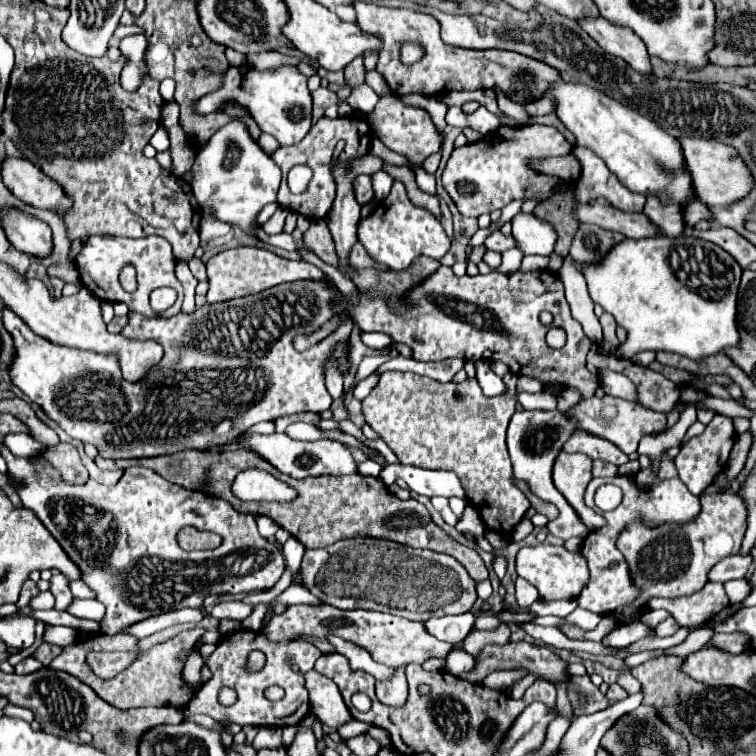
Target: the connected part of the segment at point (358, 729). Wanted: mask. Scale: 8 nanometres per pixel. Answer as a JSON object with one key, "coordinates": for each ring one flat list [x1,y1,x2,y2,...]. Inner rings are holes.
{"coordinates":[[352,720,352,722,346,722,344,726,342,726,342,738,344,740,348,740,352,738,352,736,358,736,358,734,362,734,364,730,368,732,368,724,364,724,364,722,360,722,358,720]]}

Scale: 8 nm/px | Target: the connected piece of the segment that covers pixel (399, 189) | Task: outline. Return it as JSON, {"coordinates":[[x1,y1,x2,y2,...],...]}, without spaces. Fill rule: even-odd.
{"coordinates":[[397,180,393,183,390,196,376,208,376,212,370,218,360,220,358,238,374,260,392,270,406,270,412,260,422,254,438,260,450,248,450,238,446,236,440,220,436,220,436,216,432,216,428,210,414,206,408,200,405,186]]}

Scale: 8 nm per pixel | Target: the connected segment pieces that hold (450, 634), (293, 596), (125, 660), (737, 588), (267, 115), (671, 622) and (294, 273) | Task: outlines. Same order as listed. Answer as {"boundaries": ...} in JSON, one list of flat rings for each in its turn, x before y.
{"boundaries":[[[466,612,460,616,428,618,424,622,424,628,428,634,432,634,434,638,448,642,448,644,456,644,456,642,464,640,472,626,474,626,474,614,472,612]],[[292,584,286,592,282,592,276,600,274,600,274,604,276,602,284,602,284,604,324,604,324,602,320,602,320,598,316,598,314,594,310,594,302,584]],[[90,652,88,654,88,664,96,672,96,676,100,676,104,680,114,678,118,672,122,672,134,660,136,660,134,652]],[[724,584,724,588,726,588,730,604,740,604,752,592,752,588,748,584]],[[248,64,230,66,222,76,222,86,200,98,198,112,210,114,222,108,226,102,236,102,250,112,262,132,272,134,282,146,298,144,310,130,312,122,312,98,306,86,306,76,298,72,294,64,282,64,272,70,256,70]],[[673,617,666,618,656,626,656,636,672,636,672,634,676,634,678,628,680,626,678,626]],[[238,246,212,256,206,262,206,272,208,272,208,284,210,284,206,294,208,302,224,302,224,300,232,300,232,298,248,296,248,294,258,294,282,282,296,282,296,280,320,280,320,282,324,280,328,282,328,290,340,292,338,286,332,284,330,278,314,264,304,260,286,260,276,256,270,250,254,248,254,246]]]}

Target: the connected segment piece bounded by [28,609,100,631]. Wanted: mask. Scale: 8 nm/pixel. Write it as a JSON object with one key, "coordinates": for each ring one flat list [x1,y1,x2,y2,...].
{"coordinates":[[34,610,28,616,34,619,40,619,45,624,63,625,72,627,78,630,97,631,100,628,100,623,92,620,76,618,66,611,51,610]]}

